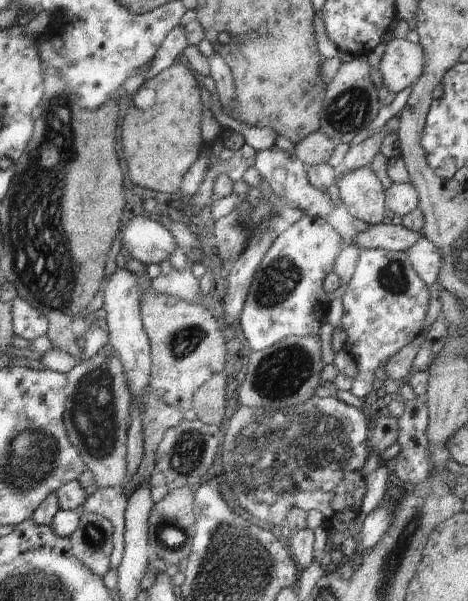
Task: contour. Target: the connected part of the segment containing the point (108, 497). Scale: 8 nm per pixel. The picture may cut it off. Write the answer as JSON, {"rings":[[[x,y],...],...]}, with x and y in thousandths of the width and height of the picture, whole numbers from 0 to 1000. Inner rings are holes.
{"rings":[[[265,810],[216,812],[203,822],[188,824],[186,835],[175,849],[216,855],[241,870],[241,922],[237,922],[237,947],[250,947],[261,933],[267,884],[269,849],[274,844],[274,825]]]}

